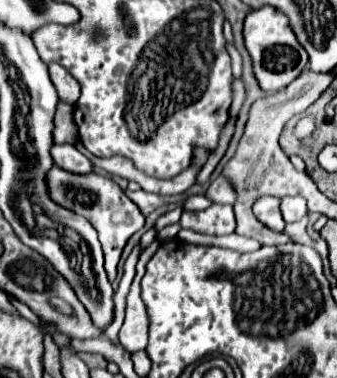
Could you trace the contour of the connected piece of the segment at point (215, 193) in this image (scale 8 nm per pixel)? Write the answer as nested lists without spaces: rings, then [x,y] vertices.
[[[218,176],[218,178],[210,184],[210,188],[208,188],[206,194],[208,194],[216,204],[234,204],[234,202],[236,202],[236,190],[234,190],[230,178],[226,178],[226,176]]]

